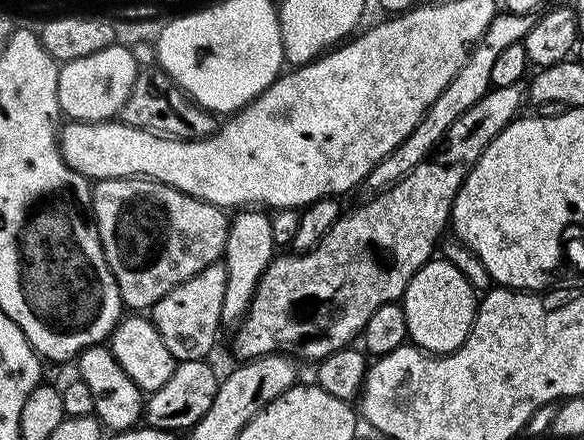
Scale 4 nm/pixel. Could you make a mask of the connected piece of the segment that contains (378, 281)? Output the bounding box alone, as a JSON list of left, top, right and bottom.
[233,83,527,363]

